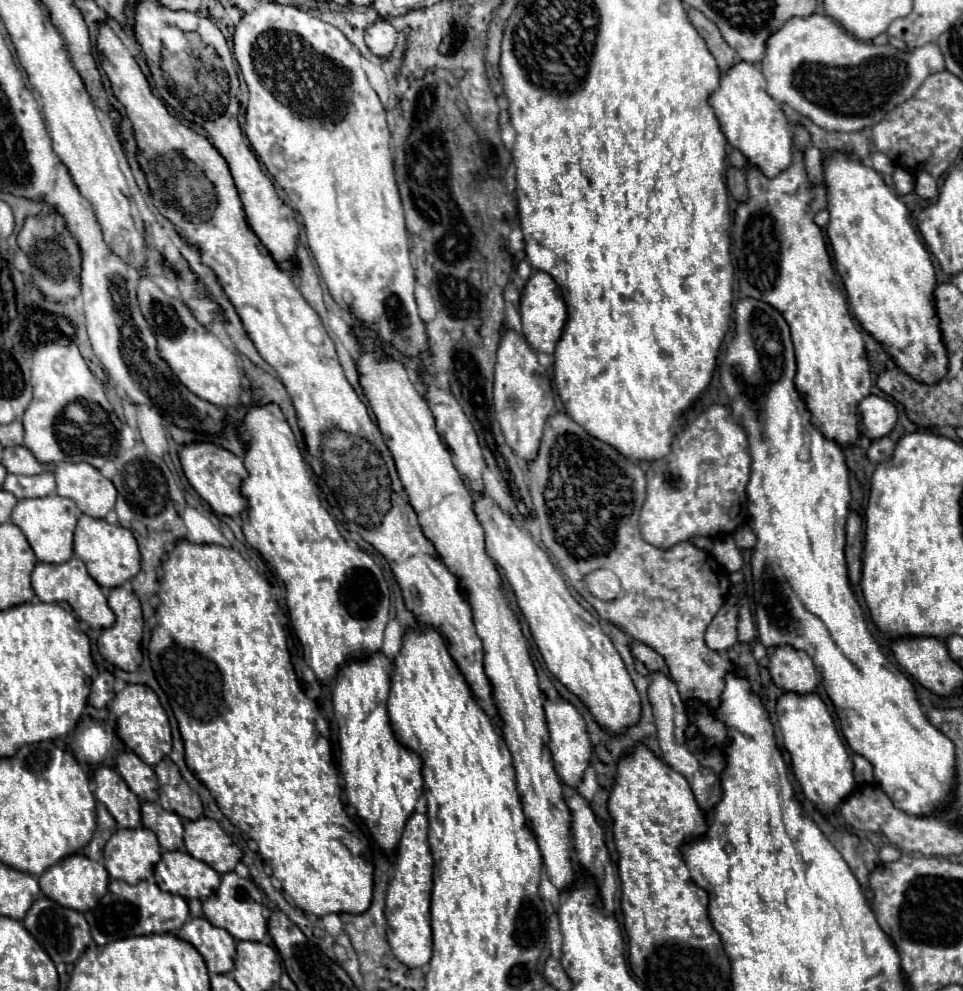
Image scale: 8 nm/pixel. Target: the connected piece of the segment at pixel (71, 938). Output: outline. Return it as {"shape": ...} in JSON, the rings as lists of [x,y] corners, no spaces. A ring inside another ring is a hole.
{"shape":[[[40,897],[32,905],[32,909],[28,909],[22,923],[36,937],[36,941],[44,947],[44,951],[52,957],[54,963],[74,963],[80,957],[80,953],[88,947],[88,943],[92,941],[90,927],[86,923],[84,915],[74,909],[66,909],[66,907],[50,901],[48,897]]]}

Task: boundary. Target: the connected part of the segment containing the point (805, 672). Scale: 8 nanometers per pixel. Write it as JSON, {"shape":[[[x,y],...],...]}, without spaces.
{"shape":[[[788,647],[774,649],[774,653],[770,655],[768,669],[770,669],[772,681],[782,691],[798,693],[798,695],[816,693],[820,675],[806,653],[800,653]]]}

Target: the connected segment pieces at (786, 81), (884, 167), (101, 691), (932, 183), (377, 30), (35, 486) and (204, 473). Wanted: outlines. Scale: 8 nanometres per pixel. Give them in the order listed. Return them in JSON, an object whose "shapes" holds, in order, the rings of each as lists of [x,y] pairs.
{"shapes":[[[[820,13],[806,19],[792,17],[780,33],[768,39],[762,61],[768,95],[828,131],[870,129],[910,99],[928,75],[938,71],[944,71],[944,57],[934,43],[904,51],[892,45],[878,47],[856,39],[838,21]]],[[[874,151],[874,153],[872,153],[872,167],[874,167],[878,173],[892,173],[896,165],[894,165],[884,153]]],[[[102,673],[94,683],[92,683],[92,691],[88,695],[88,703],[96,709],[102,709],[108,705],[108,701],[112,701],[114,691],[112,691],[112,683],[114,677],[110,673]]],[[[918,171],[916,173],[916,187],[914,187],[914,191],[922,199],[934,199],[938,195],[936,179],[930,173],[926,173],[926,171]]],[[[374,21],[366,29],[366,45],[378,57],[390,55],[396,45],[396,29],[388,21]]],[[[40,473],[32,477],[24,475],[8,475],[4,485],[4,491],[10,491],[18,499],[28,499],[28,497],[48,497],[56,489],[56,481],[52,473]]],[[[192,443],[192,445],[184,445],[180,447],[180,461],[182,461],[182,469],[190,481],[190,485],[196,489],[196,493],[218,513],[218,515],[228,515],[228,517],[236,517],[240,515],[248,501],[240,491],[242,481],[248,477],[248,471],[242,463],[240,457],[236,457],[234,453],[214,445],[214,443]]]]}

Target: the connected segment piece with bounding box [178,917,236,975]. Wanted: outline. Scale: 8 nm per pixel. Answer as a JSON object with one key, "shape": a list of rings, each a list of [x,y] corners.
{"shape":[[[196,917],[182,925],[178,931],[182,941],[188,941],[204,957],[210,973],[230,973],[234,969],[236,941],[234,937],[220,927],[214,927],[208,919]]]}

